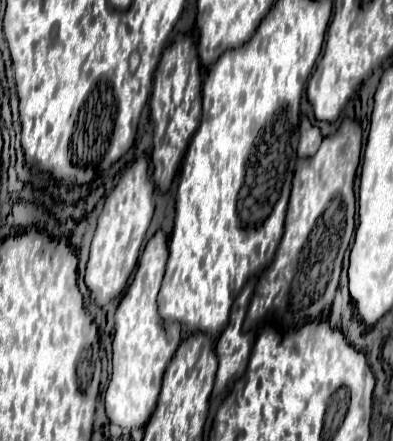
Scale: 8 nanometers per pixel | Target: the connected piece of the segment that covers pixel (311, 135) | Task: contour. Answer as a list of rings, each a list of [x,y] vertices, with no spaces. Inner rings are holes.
[[[303,119],[301,125],[299,125],[299,147],[297,147],[297,155],[299,157],[315,155],[315,151],[321,145],[321,141],[323,141],[323,135],[321,135],[319,127],[315,127],[307,119]]]

